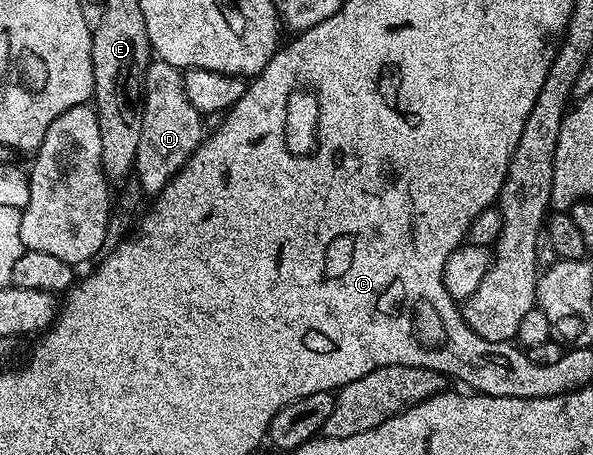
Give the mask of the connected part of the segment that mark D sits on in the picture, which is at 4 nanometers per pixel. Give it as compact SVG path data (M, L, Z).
M154 59L145 72L143 101L142 134L139 139L135 179L137 178L136 183L142 193L156 194L164 190L167 182L171 182L173 175L193 157L200 146L203 139L203 117L195 110L195 106L191 106L191 102L187 102L182 69L162 60Z

